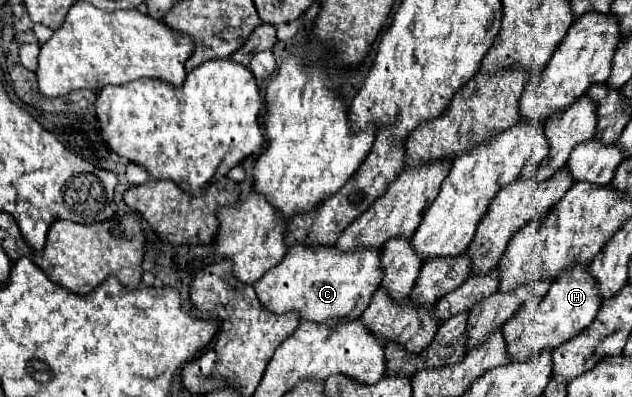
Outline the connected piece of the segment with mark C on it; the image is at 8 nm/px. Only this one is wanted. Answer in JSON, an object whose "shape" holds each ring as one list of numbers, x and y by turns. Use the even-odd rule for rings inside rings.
{"shape":[[294,245,284,255,282,263,272,267,260,281,254,283,254,291,272,313,296,311,300,321,330,323,332,319,360,317,372,299,372,291,380,287,380,251,358,249,352,253,340,253,336,247,304,247]]}

